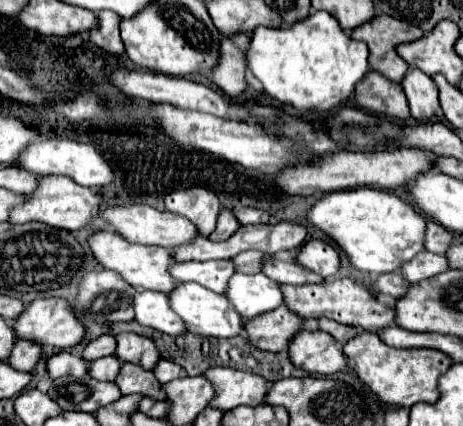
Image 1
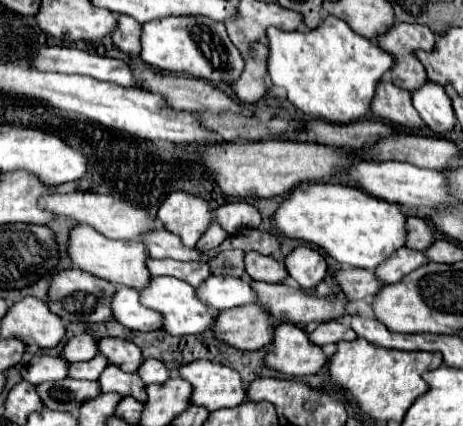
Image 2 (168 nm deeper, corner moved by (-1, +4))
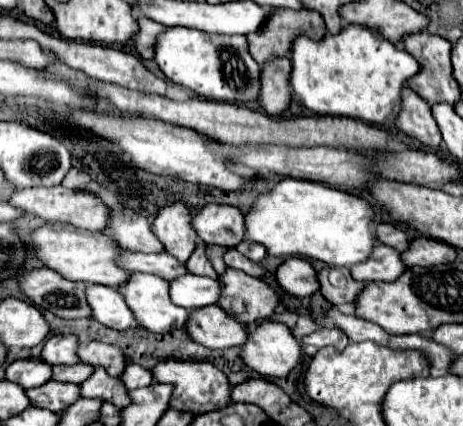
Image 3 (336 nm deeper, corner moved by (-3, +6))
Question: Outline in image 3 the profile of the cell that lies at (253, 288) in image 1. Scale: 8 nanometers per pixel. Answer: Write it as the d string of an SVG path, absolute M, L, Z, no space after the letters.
M186 274L170 282L170 298L174 298L174 304L184 306L188 310L218 304L220 292L220 282L206 276Z

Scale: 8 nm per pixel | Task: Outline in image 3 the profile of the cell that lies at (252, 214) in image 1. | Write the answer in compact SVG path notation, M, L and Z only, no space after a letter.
M206 204L192 220L198 236L206 244L220 244L234 248L244 240L246 222L244 214L236 206L224 204Z

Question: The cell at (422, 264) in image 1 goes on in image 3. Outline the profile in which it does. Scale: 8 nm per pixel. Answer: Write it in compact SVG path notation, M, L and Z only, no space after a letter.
M378 244L370 260L354 264L350 268L352 276L362 282L372 282L372 280L390 282L390 280L396 280L404 270L406 270L406 264L402 262L400 252L386 244Z

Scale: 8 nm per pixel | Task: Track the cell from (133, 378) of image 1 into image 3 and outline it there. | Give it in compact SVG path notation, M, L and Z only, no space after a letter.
M102 366L94 368L94 374L80 386L82 386L82 398L102 398L104 402L112 402L118 408L126 408L132 402L124 382L120 378L110 376Z

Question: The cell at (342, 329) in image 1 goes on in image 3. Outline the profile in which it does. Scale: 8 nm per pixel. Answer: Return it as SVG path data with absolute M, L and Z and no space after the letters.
M324 326L324 328L318 328L312 334L304 336L302 344L304 346L316 346L316 348L334 346L334 348L342 350L348 344L348 338L346 338L346 334L340 328L336 328L336 326Z

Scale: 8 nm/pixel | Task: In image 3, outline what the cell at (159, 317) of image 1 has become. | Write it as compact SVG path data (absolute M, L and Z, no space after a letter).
M90 284L86 288L86 298L92 308L92 318L114 330L130 330L138 326L134 312L128 308L122 292L118 288Z

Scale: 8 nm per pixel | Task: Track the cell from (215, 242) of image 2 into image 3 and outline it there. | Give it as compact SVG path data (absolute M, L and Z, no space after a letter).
M200 242L196 246L196 250L192 252L192 256L188 258L186 262L186 268L192 272L192 274L198 274L198 276L210 276L210 278L218 278L216 270L212 268L208 256L206 256L206 244Z

